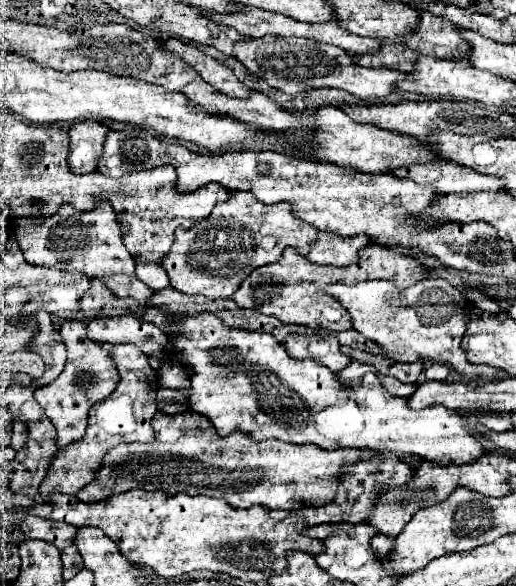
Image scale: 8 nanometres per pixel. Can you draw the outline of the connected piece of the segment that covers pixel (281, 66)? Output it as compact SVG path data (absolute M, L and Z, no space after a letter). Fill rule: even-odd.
M287 37L287 39L253 39L249 43L241 43L235 49L235 57L259 79L267 81L269 87L281 89L287 95L297 95L309 89L319 87L335 87L343 89L347 93L353 93L363 103L369 103L373 99L385 99L387 95L397 89L397 81L403 81L407 77L405 71L389 71L389 69L369 69L361 67L353 61L353 57L333 45L301 39L301 37Z

